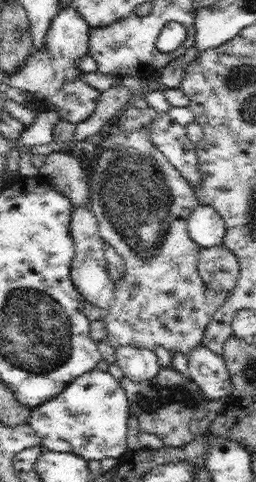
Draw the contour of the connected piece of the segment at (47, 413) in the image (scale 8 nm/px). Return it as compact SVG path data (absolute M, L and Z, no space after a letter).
M94 367L68 383L56 398L32 408L28 425L38 433L41 444L54 452L71 452L87 461L118 458L126 451L128 396L108 371Z

